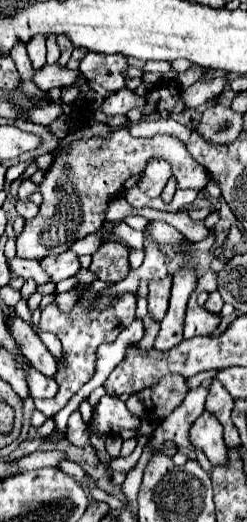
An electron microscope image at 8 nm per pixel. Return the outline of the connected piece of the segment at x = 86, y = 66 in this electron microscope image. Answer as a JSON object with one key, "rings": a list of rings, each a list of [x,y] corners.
{"rings":[[[87,52],[87,56],[80,61],[79,70],[89,81],[95,81],[99,86],[103,86],[107,92],[117,92],[123,88],[125,78],[123,70],[127,68],[127,60],[121,54],[97,54],[97,52]]]}

